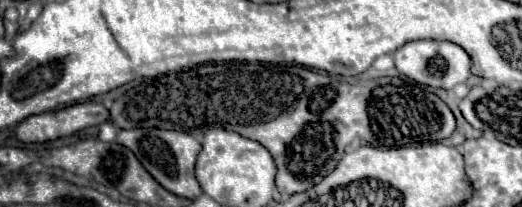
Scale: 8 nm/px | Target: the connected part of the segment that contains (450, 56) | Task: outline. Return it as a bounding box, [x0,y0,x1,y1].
[394,40,470,88]

